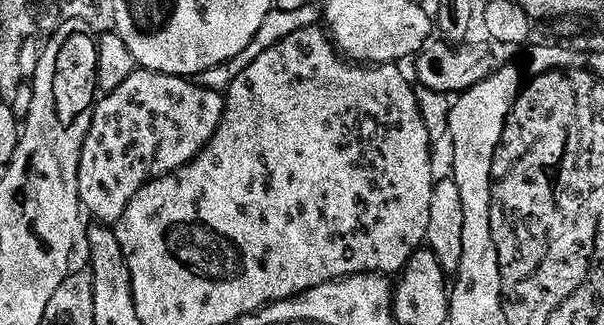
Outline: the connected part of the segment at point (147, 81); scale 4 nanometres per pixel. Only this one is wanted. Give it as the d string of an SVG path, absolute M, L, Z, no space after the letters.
M137 70L118 86L118 90L101 95L92 109L92 125L84 139L78 166L78 190L83 211L93 216L93 221L112 226L121 220L129 202L151 180L160 180L189 164L214 138L224 113L224 96L206 90L191 79L167 76L161 72Z

